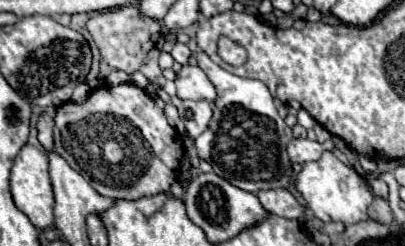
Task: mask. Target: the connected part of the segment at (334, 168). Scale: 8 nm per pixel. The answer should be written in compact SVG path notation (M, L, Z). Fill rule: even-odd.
M325 151L319 161L309 161L303 165L301 173L297 175L297 189L307 201L307 207L313 211L317 219L323 223L341 221L345 225L367 221L367 207L373 201L373 193L369 183L349 165L341 163L331 151Z

